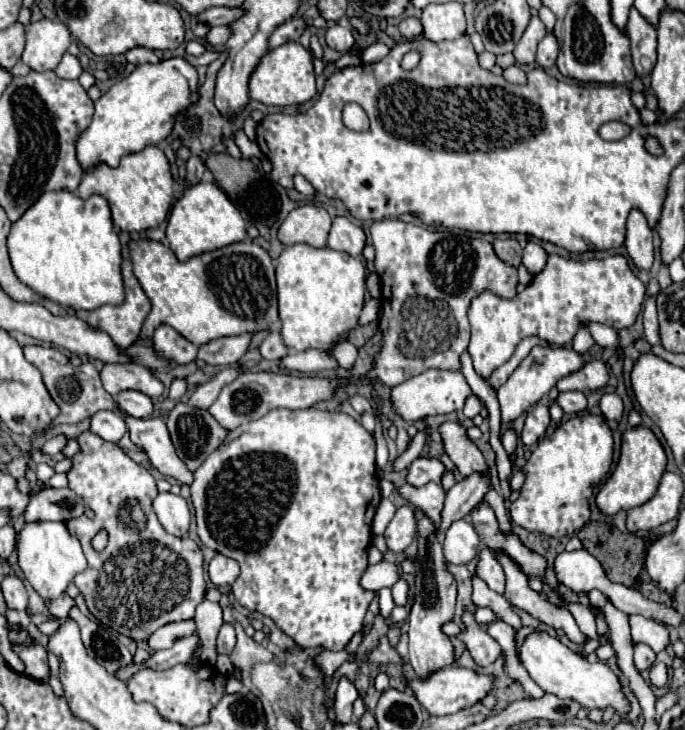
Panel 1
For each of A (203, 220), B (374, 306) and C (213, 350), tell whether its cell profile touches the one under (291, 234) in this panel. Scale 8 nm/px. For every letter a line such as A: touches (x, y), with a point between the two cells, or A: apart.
A: apart
B: apart
C: apart

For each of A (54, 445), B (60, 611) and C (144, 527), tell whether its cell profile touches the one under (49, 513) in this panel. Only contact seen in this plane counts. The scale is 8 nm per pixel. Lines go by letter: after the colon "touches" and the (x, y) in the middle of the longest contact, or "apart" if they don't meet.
A: apart
B: apart
C: touches (85, 503)

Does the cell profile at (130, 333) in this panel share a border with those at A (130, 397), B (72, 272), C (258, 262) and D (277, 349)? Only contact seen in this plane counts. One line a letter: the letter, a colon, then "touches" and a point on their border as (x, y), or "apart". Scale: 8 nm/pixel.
A: apart
B: touches (112, 303)
C: touches (145, 295)
D: apart

